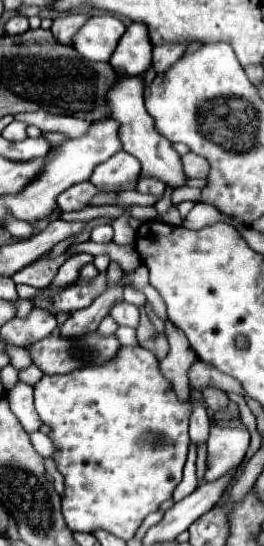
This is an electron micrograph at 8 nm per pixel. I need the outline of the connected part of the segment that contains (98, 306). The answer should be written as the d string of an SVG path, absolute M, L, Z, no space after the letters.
M110 262L108 266L108 278L110 278L110 286L106 292L102 292L88 308L76 310L70 314L70 318L60 326L60 336L62 338L80 338L84 334L90 334L98 328L100 320L110 312L110 306L114 302L124 300L122 298L122 288L118 286L122 276L122 270L116 262Z

